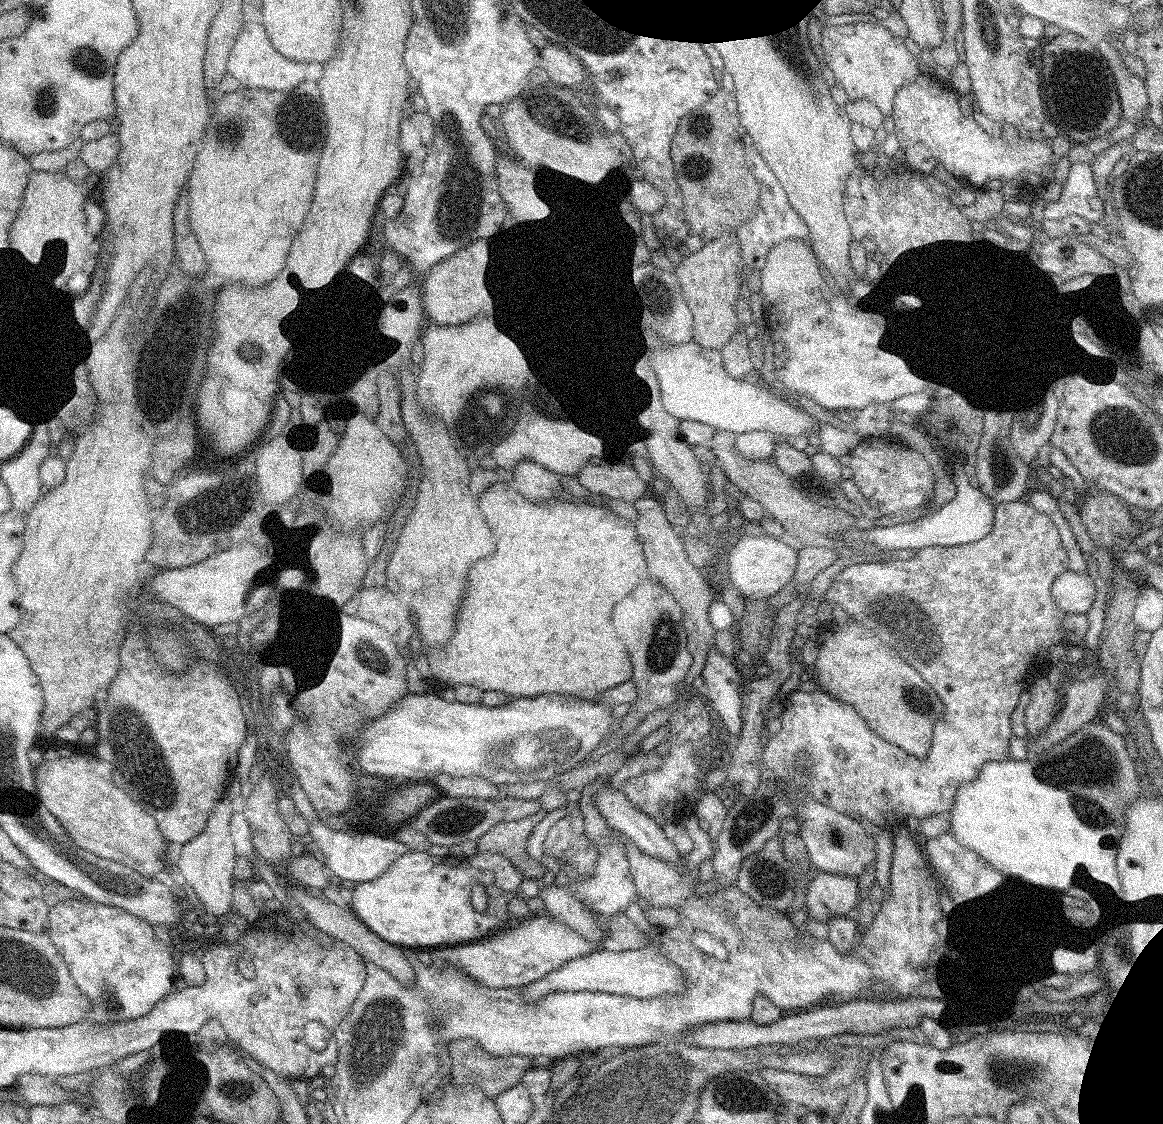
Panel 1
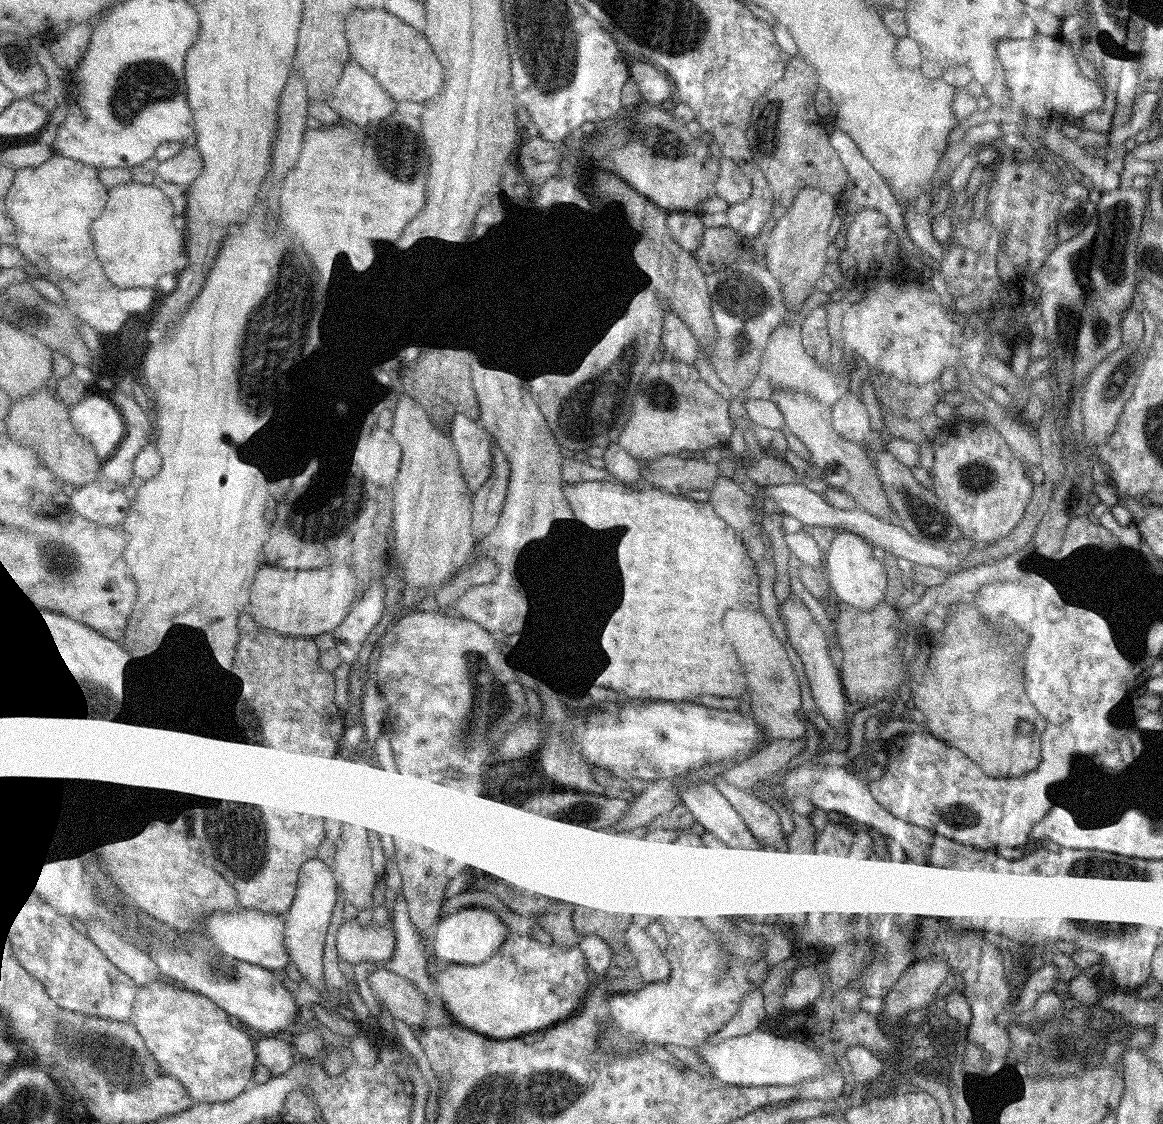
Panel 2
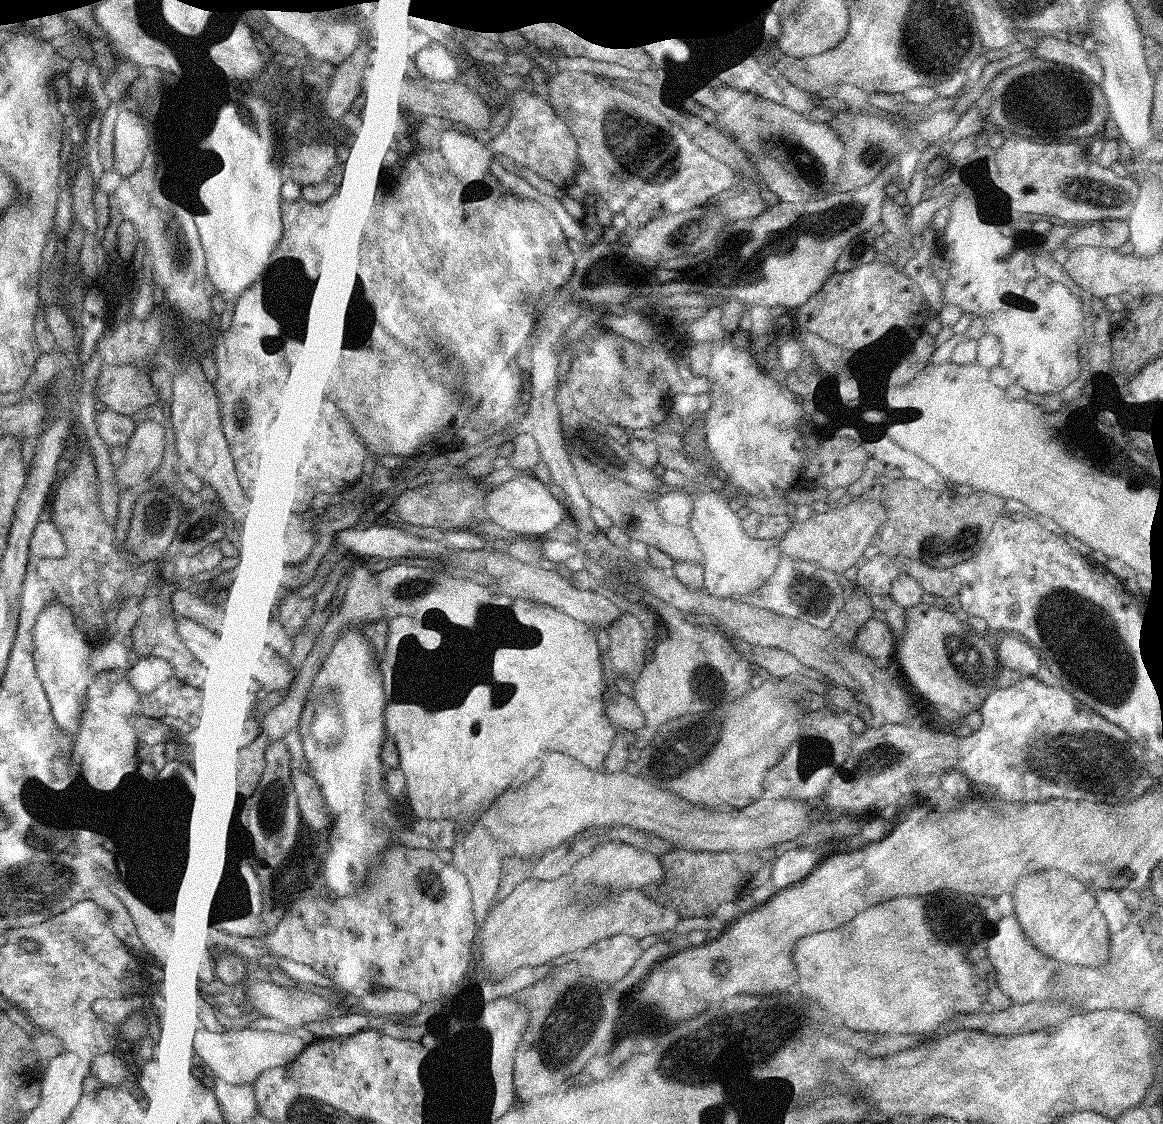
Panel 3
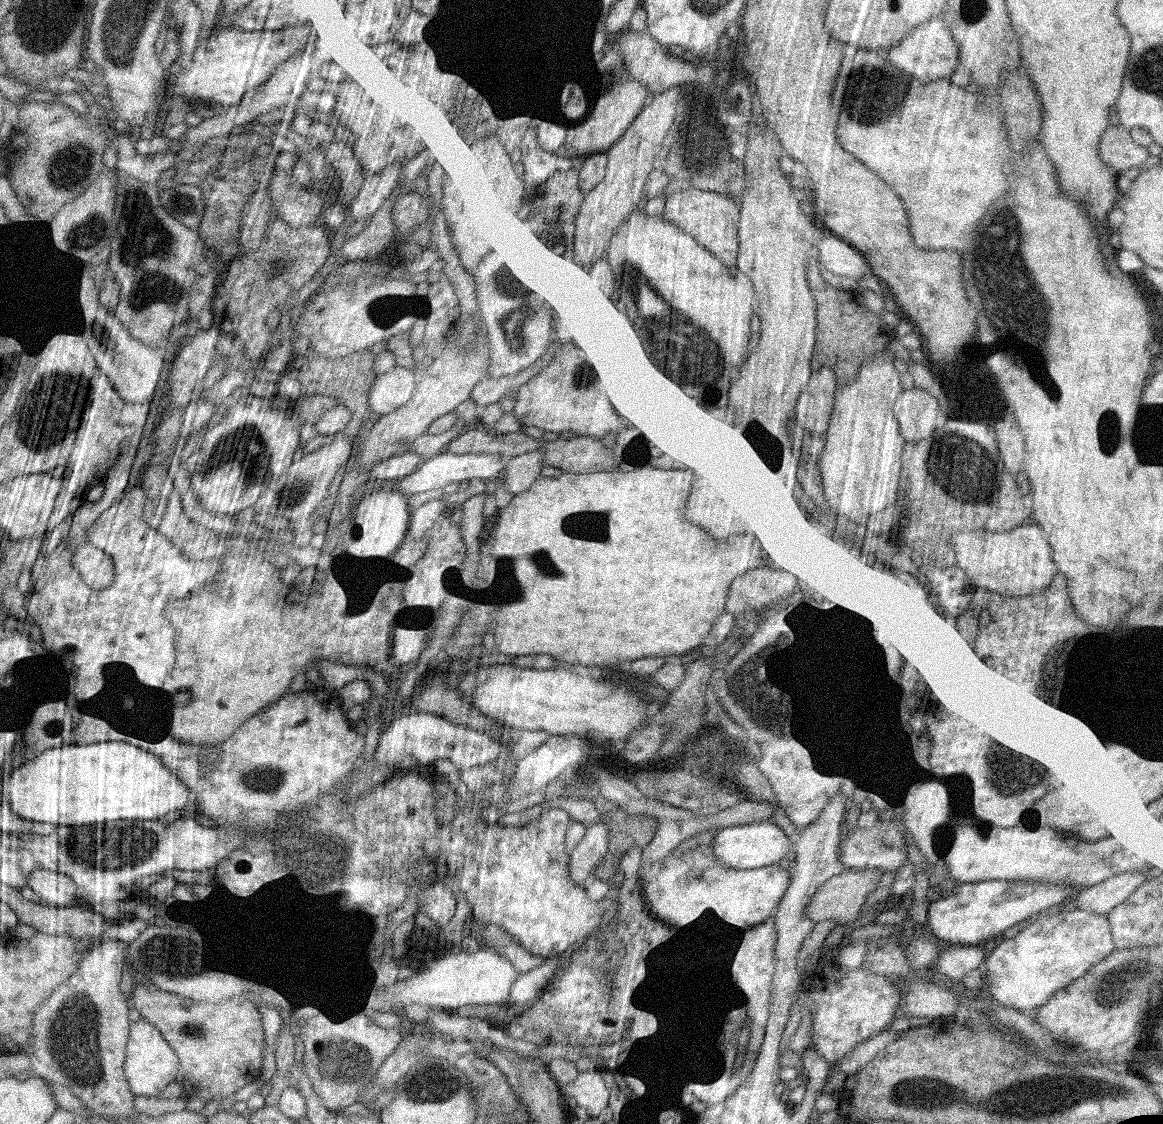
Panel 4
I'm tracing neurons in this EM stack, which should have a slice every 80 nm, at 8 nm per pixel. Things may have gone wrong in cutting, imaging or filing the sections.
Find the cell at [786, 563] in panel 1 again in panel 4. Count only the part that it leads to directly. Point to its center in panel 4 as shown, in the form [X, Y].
[381, 518]

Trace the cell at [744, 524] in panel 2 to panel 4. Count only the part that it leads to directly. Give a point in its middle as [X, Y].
[523, 471]

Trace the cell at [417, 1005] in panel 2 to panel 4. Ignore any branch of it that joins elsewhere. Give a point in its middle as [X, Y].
[841, 899]

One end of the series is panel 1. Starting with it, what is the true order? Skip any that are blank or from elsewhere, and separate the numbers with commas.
1, 3, 2, 4

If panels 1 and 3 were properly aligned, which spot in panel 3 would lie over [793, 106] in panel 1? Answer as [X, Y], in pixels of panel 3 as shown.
[988, 431]

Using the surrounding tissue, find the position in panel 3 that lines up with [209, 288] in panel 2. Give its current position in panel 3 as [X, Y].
[803, 1099]

